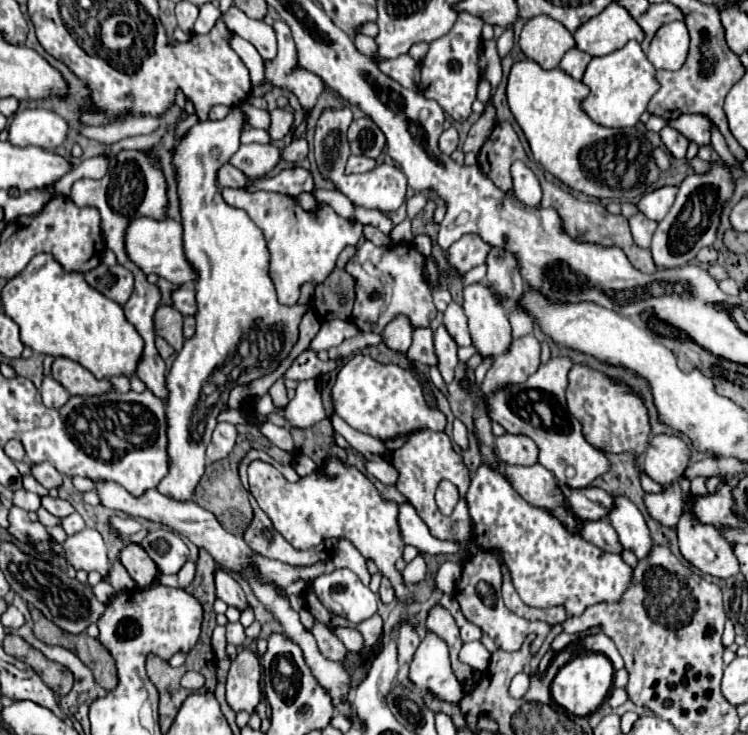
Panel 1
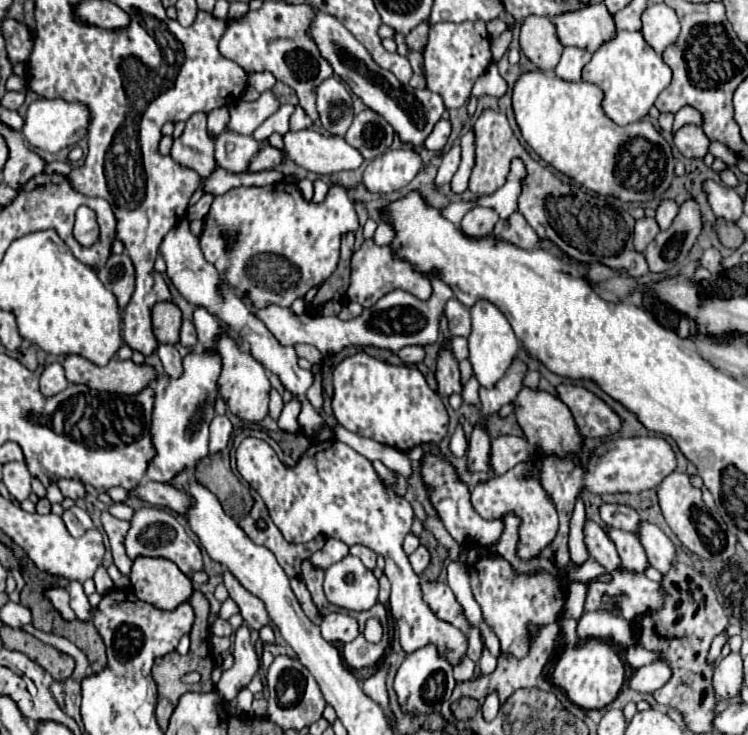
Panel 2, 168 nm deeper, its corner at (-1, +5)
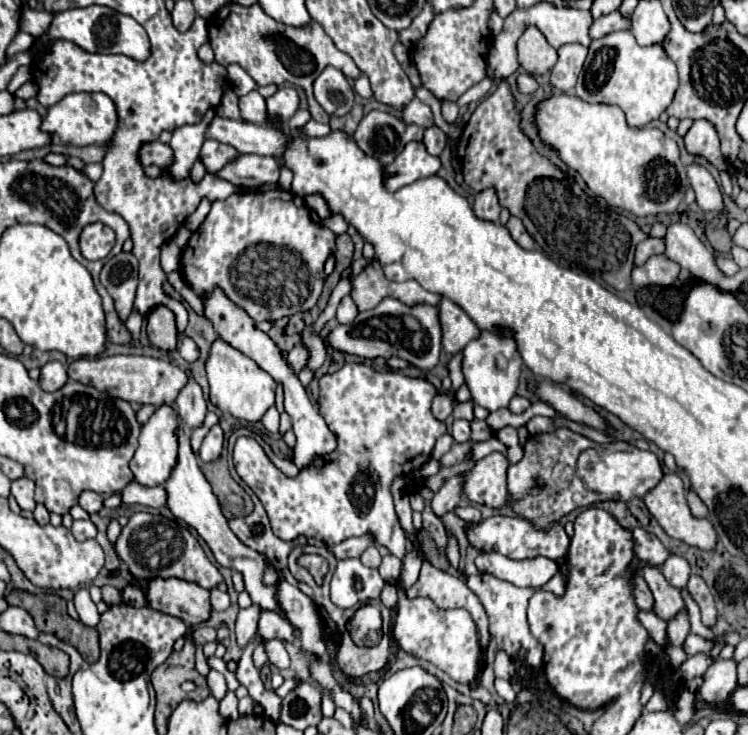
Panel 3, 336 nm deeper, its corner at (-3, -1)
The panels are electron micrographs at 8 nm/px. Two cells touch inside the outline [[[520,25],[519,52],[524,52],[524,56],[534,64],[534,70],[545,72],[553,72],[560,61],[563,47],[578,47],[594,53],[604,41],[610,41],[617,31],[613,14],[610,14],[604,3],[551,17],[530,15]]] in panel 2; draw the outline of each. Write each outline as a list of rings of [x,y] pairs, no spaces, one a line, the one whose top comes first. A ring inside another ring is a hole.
[[[604,3],[592,4],[549,17],[563,47],[578,47],[594,53],[604,41],[610,41],[617,31],[613,14]]]
[[[530,15],[520,25],[519,52],[524,52],[534,70],[553,72],[563,52],[554,23],[549,17]]]

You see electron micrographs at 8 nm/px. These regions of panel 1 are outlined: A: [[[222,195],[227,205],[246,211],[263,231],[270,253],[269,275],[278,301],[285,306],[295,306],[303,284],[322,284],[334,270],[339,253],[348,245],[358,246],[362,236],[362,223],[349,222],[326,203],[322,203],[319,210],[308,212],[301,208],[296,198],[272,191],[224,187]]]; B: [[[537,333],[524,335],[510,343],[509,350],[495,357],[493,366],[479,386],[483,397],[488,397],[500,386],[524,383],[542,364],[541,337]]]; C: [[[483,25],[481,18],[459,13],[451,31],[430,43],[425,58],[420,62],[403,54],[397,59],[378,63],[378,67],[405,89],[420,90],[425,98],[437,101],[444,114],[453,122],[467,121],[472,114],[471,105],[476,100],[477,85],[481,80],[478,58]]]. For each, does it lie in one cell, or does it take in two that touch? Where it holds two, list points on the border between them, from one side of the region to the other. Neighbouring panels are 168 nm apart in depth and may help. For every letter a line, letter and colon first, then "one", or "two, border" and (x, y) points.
A: one
B: one
C: two, border (420, 62), (419, 76), (418, 89)

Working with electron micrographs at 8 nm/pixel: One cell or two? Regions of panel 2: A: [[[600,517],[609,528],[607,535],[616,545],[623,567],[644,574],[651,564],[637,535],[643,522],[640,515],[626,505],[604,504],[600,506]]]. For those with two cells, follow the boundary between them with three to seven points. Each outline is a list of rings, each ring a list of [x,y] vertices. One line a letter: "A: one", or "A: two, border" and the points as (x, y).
A: two, border (608, 527), (623, 529), (636, 535)

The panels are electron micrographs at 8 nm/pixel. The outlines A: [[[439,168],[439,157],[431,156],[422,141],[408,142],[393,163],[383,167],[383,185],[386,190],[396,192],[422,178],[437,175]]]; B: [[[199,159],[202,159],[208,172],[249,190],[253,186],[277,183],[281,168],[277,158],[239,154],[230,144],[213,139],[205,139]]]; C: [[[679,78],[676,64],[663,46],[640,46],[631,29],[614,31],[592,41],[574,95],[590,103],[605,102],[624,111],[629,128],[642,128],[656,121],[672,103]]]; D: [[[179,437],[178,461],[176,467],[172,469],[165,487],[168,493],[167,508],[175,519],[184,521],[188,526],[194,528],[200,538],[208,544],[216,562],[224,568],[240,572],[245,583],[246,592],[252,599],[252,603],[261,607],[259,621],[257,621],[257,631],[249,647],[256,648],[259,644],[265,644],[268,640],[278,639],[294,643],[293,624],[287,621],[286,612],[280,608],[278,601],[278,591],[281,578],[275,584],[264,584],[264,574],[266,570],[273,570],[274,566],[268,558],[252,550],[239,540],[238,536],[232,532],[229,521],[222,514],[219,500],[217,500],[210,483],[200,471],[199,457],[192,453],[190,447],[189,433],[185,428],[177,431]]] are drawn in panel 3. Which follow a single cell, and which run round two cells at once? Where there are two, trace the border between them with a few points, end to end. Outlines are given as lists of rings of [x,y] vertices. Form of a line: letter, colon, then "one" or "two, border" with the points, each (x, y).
A: one
B: two, border (239, 154), (227, 163), (215, 173)
C: one
D: two, border (261, 609), (275, 611), (286, 619)

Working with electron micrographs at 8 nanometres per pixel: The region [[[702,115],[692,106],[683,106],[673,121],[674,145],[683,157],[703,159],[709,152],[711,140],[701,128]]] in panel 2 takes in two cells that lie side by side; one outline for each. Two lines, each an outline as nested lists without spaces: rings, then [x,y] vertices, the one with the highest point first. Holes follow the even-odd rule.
[[[683,106],[675,113],[673,121],[673,131],[678,131],[682,126],[686,124],[696,124],[701,126],[702,124],[702,115],[692,106]]]
[[[686,124],[678,131],[673,131],[674,145],[683,157],[688,159],[703,159],[709,152],[711,140],[705,132],[696,124]]]

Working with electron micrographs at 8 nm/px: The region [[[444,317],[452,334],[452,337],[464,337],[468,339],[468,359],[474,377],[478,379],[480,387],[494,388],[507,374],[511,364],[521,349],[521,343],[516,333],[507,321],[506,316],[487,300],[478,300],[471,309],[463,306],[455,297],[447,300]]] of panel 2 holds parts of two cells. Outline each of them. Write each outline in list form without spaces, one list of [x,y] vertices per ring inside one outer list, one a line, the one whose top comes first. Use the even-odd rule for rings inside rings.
[[[455,297],[447,300],[444,317],[452,334],[452,337],[467,338],[471,334],[470,309],[463,306]]]
[[[478,300],[470,309],[471,334],[467,336],[469,345],[468,359],[474,377],[478,379],[480,387],[494,388],[507,374],[511,364],[521,349],[521,343],[516,333],[507,321],[506,316],[487,300]]]

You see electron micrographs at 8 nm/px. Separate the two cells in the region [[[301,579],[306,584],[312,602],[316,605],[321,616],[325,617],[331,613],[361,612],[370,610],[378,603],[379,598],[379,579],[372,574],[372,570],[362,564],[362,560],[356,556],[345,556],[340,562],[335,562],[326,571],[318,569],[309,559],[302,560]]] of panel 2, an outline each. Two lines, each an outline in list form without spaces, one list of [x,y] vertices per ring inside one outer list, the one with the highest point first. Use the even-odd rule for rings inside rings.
[[[345,556],[325,571],[323,592],[327,601],[344,612],[370,610],[378,603],[379,579],[356,556]]]
[[[309,559],[302,560],[302,574],[301,579],[306,584],[311,597],[312,602],[316,605],[321,616],[325,617],[331,613],[341,613],[343,610],[339,606],[335,606],[331,602],[327,601],[326,595],[323,592],[323,582],[325,580],[325,571],[318,569],[310,562]]]

